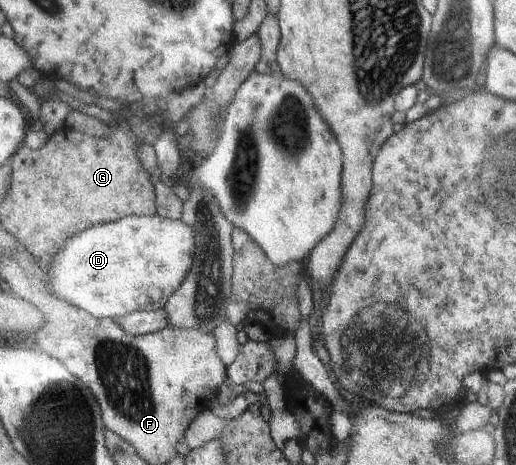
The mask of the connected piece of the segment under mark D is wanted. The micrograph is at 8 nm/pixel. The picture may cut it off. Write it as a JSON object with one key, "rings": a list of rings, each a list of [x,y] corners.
{"rings":[[[159,215],[123,217],[69,239],[48,271],[49,289],[59,299],[99,319],[115,320],[133,311],[160,310],[187,279],[195,249],[195,231],[184,221]]]}

